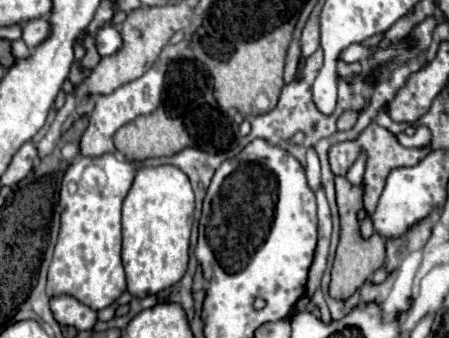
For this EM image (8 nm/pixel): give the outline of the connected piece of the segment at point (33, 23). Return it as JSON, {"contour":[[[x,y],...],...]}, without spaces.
{"contour":[[[37,18],[21,24],[21,38],[29,48],[35,48],[49,36],[49,20],[47,18]]]}

